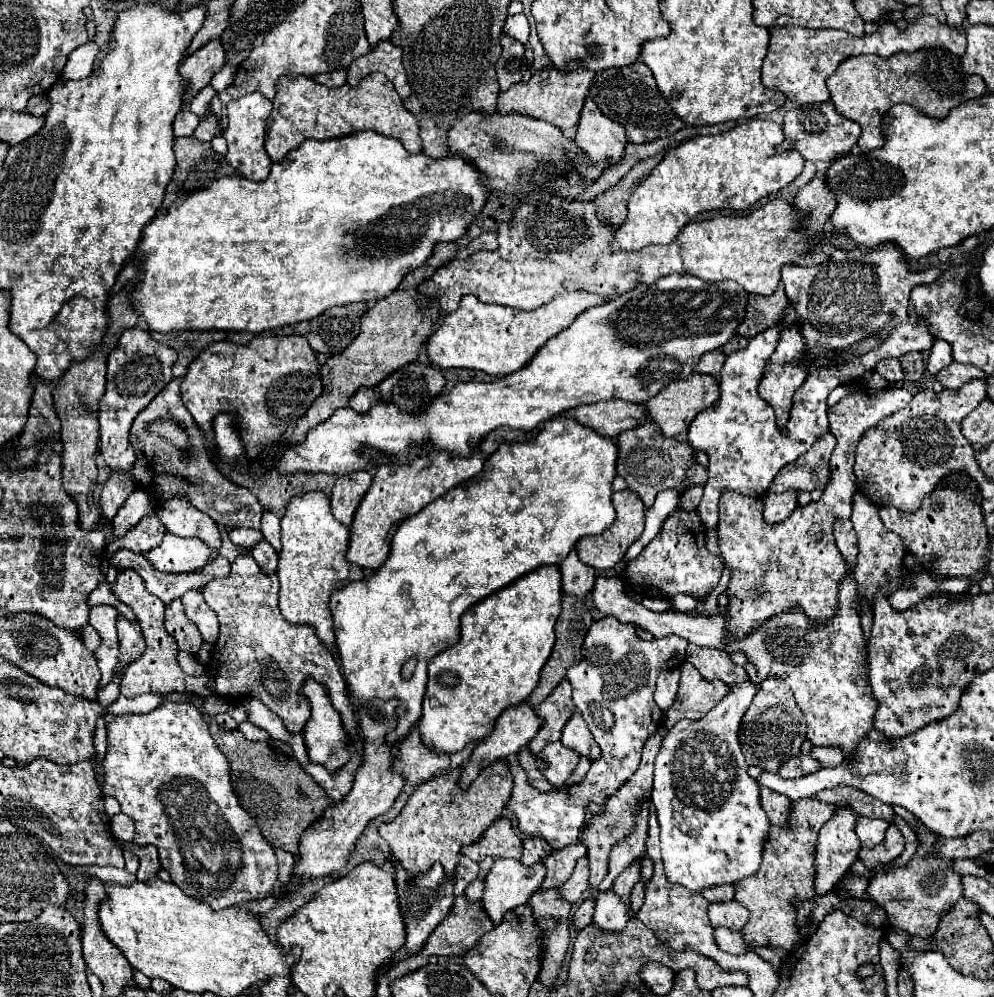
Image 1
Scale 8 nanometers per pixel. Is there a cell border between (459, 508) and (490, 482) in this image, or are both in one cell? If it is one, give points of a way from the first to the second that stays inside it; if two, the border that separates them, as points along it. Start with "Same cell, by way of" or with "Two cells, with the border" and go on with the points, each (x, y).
Same cell, by way of (483, 501)

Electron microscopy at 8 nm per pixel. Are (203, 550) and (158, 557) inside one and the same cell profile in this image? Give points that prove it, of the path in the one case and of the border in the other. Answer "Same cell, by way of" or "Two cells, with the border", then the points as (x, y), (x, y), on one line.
Same cell, by way of (185, 553)

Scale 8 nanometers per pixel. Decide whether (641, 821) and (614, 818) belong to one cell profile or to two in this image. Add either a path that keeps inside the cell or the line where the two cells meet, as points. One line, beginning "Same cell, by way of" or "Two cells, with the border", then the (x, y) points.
Two cells, with the border (597, 887), (608, 876), (609, 854), (612, 847), (629, 835), (640, 805), (645, 800), (650, 799)

